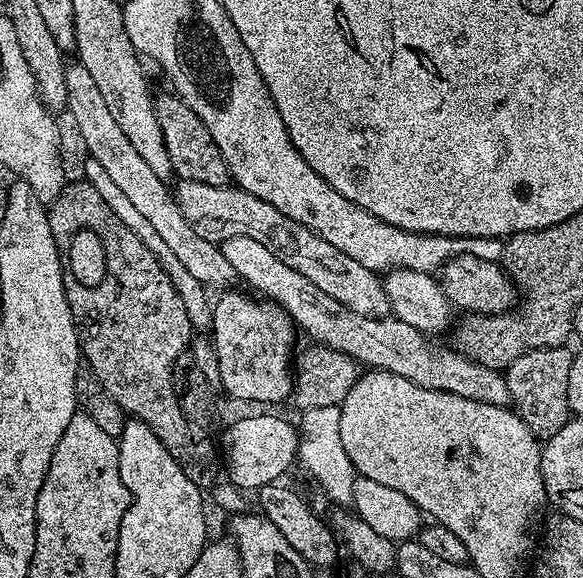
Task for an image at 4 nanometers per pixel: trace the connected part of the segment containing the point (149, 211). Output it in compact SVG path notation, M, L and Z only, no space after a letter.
M80 61L70 62L65 69L65 80L67 81L65 107L67 112L69 111L70 117L73 118L73 123L77 126L77 131L81 134L86 149L89 150L88 158L99 161L99 164L103 165L104 170L124 192L124 195L128 196L128 200L136 206L144 219L156 228L156 232L163 238L164 243L172 248L172 252L179 257L180 262L192 276L197 277L206 288L228 288L232 284L229 282L234 282L235 279L231 261L227 261L227 257L223 257L220 246L214 240L199 237L193 223L187 221L187 217L183 217L177 204L176 194L171 190L170 184L166 180L160 179L147 166L147 161L143 161L143 157L139 157L139 152L131 146L131 141L127 141L127 133L123 133L123 129L119 129L115 117L111 117L111 113L107 109L107 101L103 101L89 70Z

